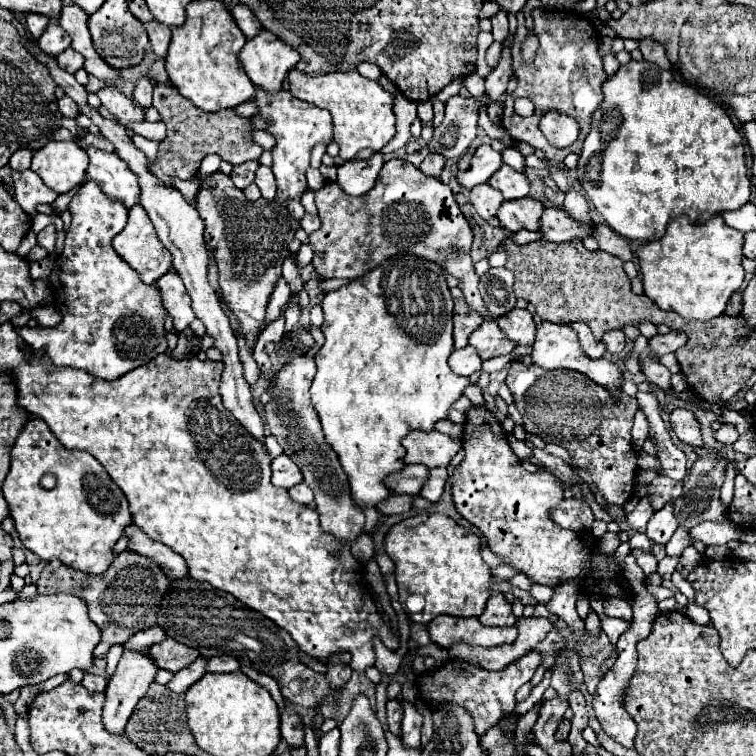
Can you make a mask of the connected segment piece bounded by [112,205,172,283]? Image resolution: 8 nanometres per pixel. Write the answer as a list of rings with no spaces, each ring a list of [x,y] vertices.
[[[142,205],[130,209],[128,225],[114,237],[112,247],[134,271],[140,273],[144,283],[154,283],[172,269],[170,251],[158,241],[154,225],[150,225]]]

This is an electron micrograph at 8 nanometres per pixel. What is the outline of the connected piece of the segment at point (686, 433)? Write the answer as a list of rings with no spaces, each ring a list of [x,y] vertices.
[[[674,409],[670,413],[670,427],[676,433],[676,437],[686,443],[686,445],[698,445],[702,447],[702,435],[700,435],[700,425],[694,417],[692,411],[688,409]]]

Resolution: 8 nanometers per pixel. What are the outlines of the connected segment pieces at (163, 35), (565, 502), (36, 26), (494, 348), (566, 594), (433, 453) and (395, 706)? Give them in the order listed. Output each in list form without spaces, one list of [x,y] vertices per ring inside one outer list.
[[[150,21],[150,23],[144,23],[144,29],[148,31],[152,51],[158,57],[166,57],[166,51],[168,51],[168,45],[170,45],[170,37],[172,37],[170,35],[170,27],[166,27],[160,21]]]
[[[562,499],[558,503],[558,507],[552,509],[552,519],[554,523],[558,523],[564,529],[570,529],[574,533],[588,533],[594,521],[594,513],[590,509],[590,505],[584,499]]]
[[[26,13],[24,17],[26,17],[26,29],[30,31],[30,35],[34,39],[40,39],[40,35],[48,27],[50,19],[46,15],[42,15],[42,13]]]
[[[484,321],[476,331],[472,331],[472,335],[468,337],[468,345],[476,347],[476,351],[478,351],[478,355],[482,359],[492,359],[492,357],[498,357],[498,355],[508,355],[516,347],[498,329],[496,321],[492,321],[492,323]]]
[[[580,577],[566,581],[564,585],[558,585],[554,597],[546,603],[546,607],[558,615],[560,619],[566,621],[570,631],[574,633],[574,641],[582,641],[582,631],[584,631],[584,621],[576,613],[576,599],[580,595]]]
[[[430,431],[430,433],[410,433],[402,439],[402,445],[406,447],[406,463],[422,463],[426,467],[448,467],[450,459],[458,453],[462,447],[460,441],[454,441],[452,437]]]
[[[390,699],[386,703],[386,713],[388,713],[388,725],[390,733],[400,735],[400,723],[402,723],[402,703],[398,699]]]

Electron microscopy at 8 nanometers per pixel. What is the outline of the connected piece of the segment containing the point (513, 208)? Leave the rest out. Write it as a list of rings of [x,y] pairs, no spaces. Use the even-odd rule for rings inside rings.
[[[524,197],[514,201],[504,201],[498,209],[500,225],[508,231],[520,231],[520,229],[532,229],[538,231],[538,221],[544,207],[540,201]]]

